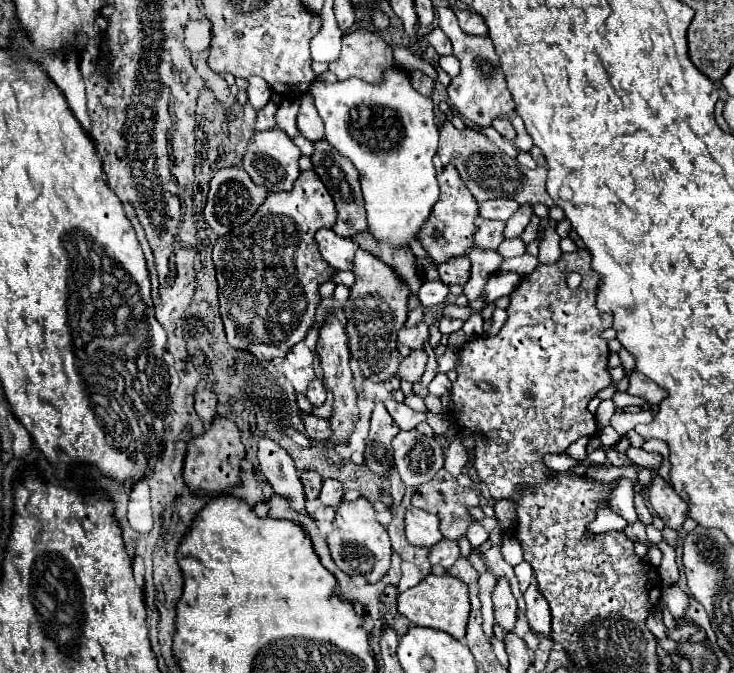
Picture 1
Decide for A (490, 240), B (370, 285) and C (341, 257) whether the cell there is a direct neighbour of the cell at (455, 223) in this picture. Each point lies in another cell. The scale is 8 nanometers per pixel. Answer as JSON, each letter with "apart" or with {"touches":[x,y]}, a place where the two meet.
{"A":{"touches":[473,234]},"B":"apart","C":"apart"}

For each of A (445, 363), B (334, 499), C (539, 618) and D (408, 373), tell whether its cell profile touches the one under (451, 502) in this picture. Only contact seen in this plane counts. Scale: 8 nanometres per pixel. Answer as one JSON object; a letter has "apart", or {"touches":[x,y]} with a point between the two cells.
{"A":"apart","B":"apart","C":"apart","D":"apart"}

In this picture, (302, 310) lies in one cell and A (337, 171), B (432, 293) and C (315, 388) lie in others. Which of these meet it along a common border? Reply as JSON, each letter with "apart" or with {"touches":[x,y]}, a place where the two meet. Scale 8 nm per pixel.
{"A":{"touches":[329,195]},"B":"apart","C":"apart"}

